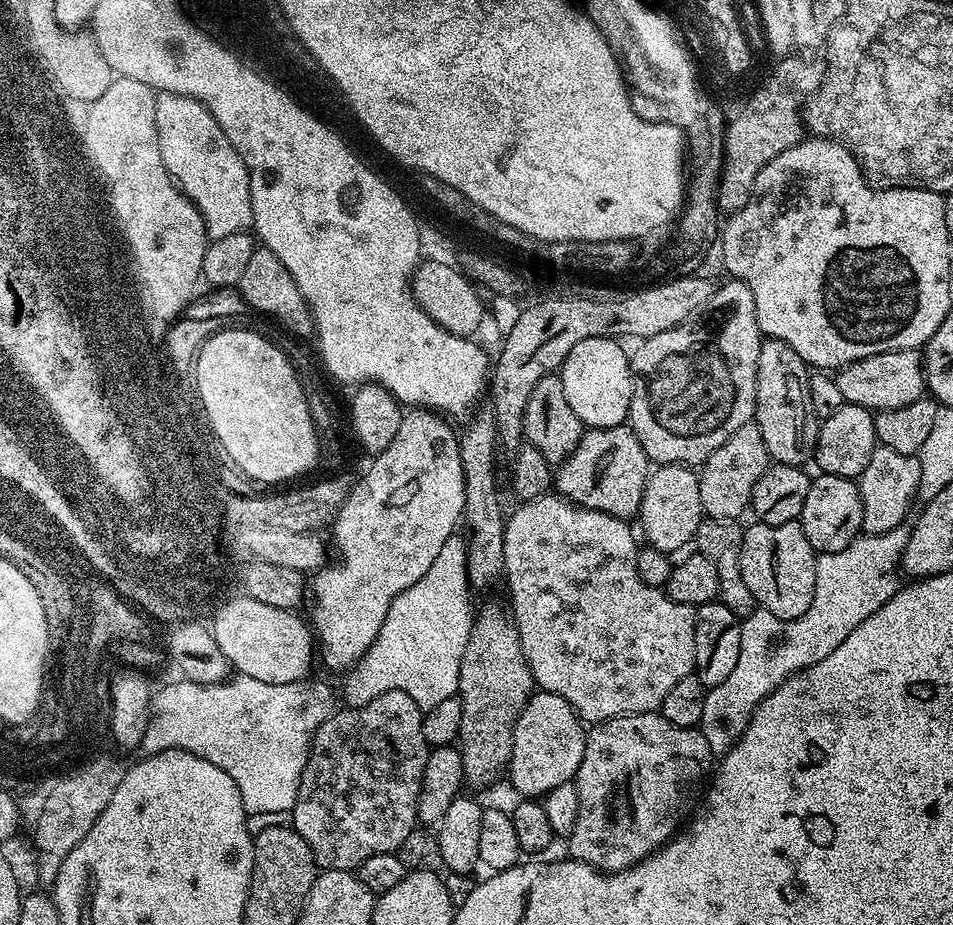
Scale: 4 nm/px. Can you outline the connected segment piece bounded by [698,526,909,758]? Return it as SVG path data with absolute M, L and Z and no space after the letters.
M904 526L877 536L861 534L846 550L819 553L814 598L798 618L783 620L762 607L743 617L742 650L738 650L734 671L726 682L707 689L704 694L698 727L713 757L723 758L736 745L752 721L756 707L776 687L786 682L793 672L814 666L814 662L822 662L830 650L838 650L870 614L877 612L898 591L895 572L900 568L908 534L909 529Z

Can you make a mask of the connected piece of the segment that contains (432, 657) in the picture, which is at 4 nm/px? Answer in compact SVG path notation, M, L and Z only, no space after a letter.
M454 534L442 546L438 558L434 558L434 566L414 582L390 606L386 618L382 622L382 628L378 630L378 636L366 654L356 665L343 677L344 701L349 708L366 706L378 694L386 690L402 690L414 698L416 705L421 710L427 710L438 706L438 702L446 702L446 698L457 695L460 690L460 663L462 654L466 650L468 635L472 629L474 619L474 607L472 600L468 597L470 585L468 583L468 545L465 537Z

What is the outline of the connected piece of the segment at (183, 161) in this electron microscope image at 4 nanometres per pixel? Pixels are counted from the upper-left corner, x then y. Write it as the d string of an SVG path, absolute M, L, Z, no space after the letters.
M162 92L156 97L154 126L158 130L158 150L168 175L200 211L209 237L216 240L251 229L248 171L218 122L214 122L210 110L189 96Z

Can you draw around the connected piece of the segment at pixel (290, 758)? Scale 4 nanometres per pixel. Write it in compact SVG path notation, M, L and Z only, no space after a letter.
M239 674L221 680L218 684L199 684L193 680L177 679L177 684L166 685L157 696L155 693L154 715L144 727L139 751L142 750L144 756L153 756L156 752L181 748L198 758L206 758L206 762L214 762L218 770L226 770L226 774L234 778L234 786L238 786L238 794L242 794L245 813L291 812L314 734L334 711L331 686L320 680L311 680L271 684Z

